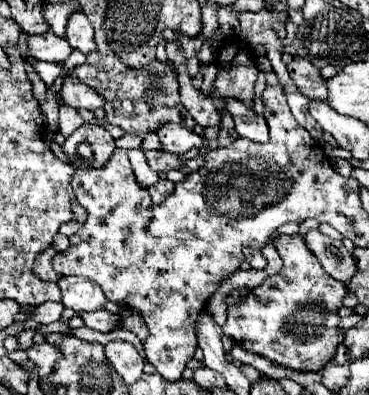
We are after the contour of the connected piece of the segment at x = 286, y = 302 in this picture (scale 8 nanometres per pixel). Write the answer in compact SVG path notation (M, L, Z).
M280 235L274 241L274 247L282 257L284 267L250 289L240 303L228 307L228 321L222 331L242 349L258 353L272 363L296 371L320 371L344 341L344 333L338 329L338 309L342 307L348 289L320 267L320 261L312 255L300 235Z

